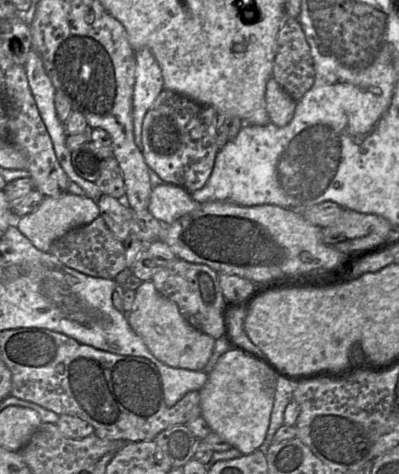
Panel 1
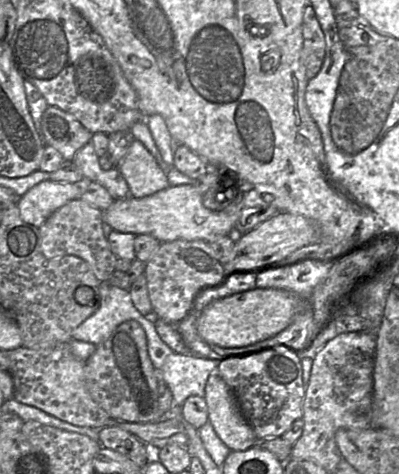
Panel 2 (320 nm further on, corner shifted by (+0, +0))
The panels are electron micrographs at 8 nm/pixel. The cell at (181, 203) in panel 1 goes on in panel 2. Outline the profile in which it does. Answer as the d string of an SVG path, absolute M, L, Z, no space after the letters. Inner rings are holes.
M135 139L118 169L128 184L129 196L134 198L152 195L170 186L156 159Z

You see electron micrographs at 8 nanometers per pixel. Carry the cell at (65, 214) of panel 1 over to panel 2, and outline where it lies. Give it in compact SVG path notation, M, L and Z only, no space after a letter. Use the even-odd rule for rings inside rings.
M84 177L75 183L45 180L36 184L18 199L21 219L39 228L54 211L71 200L80 199L91 182Z

